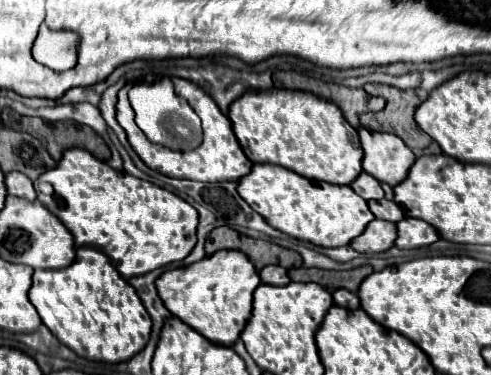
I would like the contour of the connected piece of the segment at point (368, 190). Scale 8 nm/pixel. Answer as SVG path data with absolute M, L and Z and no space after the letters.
M361 173L353 183L351 187L365 199L365 201L371 201L371 199L381 199L383 197L383 189L381 189L381 183L371 177L369 173Z

